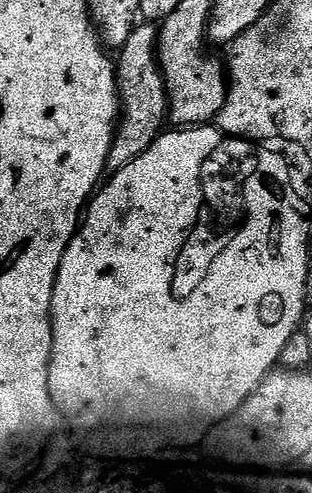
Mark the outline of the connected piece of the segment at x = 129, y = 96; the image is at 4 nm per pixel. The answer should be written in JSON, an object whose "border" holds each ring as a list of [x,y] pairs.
{"border":[[[144,22],[138,23],[134,25],[131,34],[118,51],[115,67],[117,93],[121,95],[121,114],[109,155],[110,173],[127,166],[136,156],[148,150],[166,127],[169,114],[169,90],[157,60],[157,33],[158,29],[154,25],[151,27]]]}

